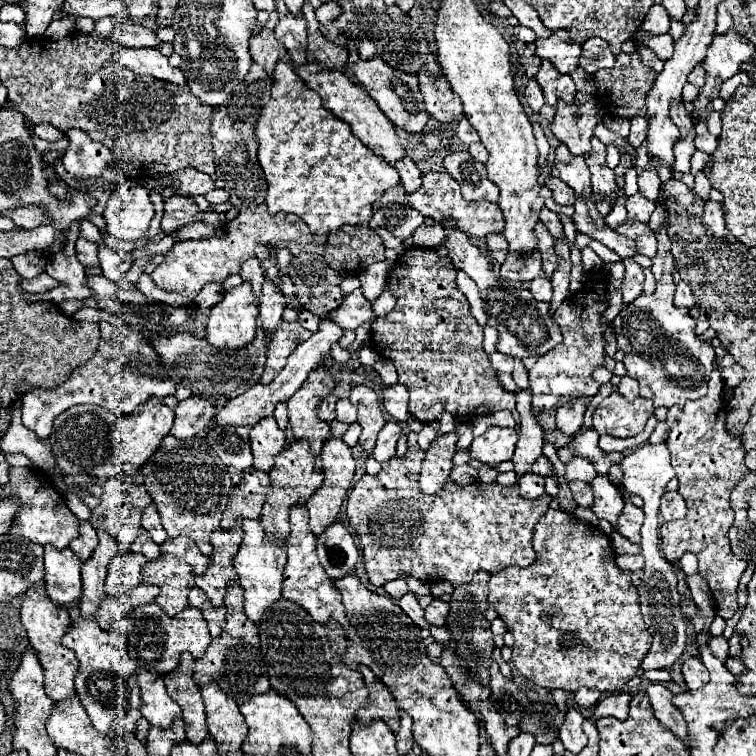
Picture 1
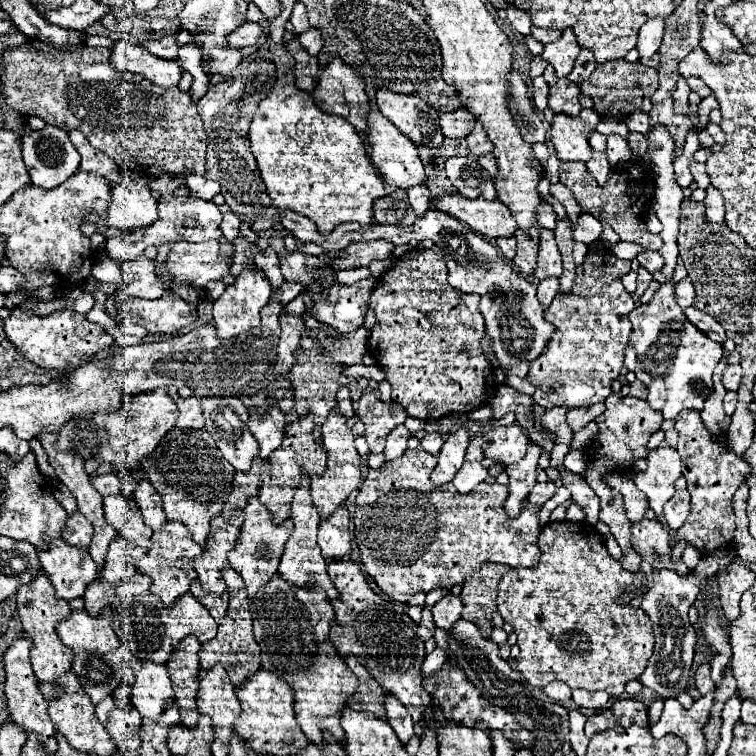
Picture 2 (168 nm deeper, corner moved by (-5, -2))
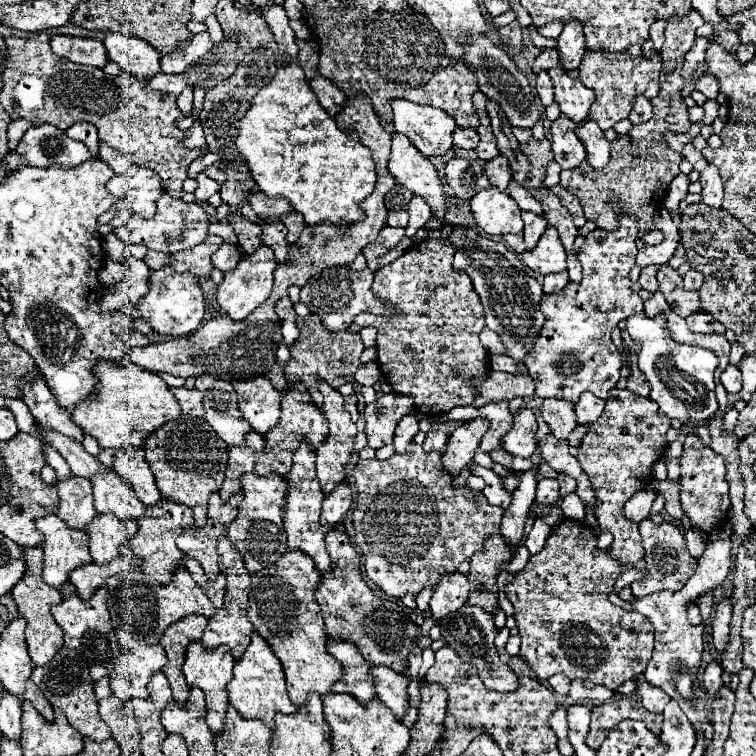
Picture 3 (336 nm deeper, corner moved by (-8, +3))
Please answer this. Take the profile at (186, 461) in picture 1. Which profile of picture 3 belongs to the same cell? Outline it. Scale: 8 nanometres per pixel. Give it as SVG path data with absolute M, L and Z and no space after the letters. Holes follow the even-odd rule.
M182 414L148 436L144 442L144 458L156 476L162 496L192 508L196 526L204 528L208 500L220 490L228 468L228 446L216 436L212 426L204 418L192 420L192 416Z

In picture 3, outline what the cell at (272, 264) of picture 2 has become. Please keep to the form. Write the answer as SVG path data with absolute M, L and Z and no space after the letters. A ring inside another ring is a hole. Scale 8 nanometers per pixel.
M230 212L228 214L228 222L234 226L234 230L236 230L236 236L238 236L238 244L242 246L242 250L246 252L246 254L252 254L256 248L260 248L262 246L262 228L260 226L256 226L254 222L250 222L250 220L246 220L242 214L234 214L234 212Z

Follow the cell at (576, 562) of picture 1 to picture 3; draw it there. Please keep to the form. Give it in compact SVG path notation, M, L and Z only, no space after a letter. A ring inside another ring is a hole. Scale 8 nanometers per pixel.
M564 518L558 526L552 528L546 546L538 554L532 554L526 568L504 586L504 594L516 610L514 618L522 638L520 656L538 680L548 680L550 676L562 672L570 680L590 680L610 690L618 690L626 680L642 674L652 656L652 622L634 610L614 606L608 600L608 594L612 592L618 576L622 574L622 564L612 558L608 550L600 550L596 542L598 538L586 522Z

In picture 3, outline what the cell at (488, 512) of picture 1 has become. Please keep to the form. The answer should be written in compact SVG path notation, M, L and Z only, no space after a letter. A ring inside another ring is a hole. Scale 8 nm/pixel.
M410 444L408 446L408 452L406 454L392 454L388 460L358 460L358 464L354 466L354 474L352 474L354 482L356 482L356 488L358 488L358 498L356 498L356 508L352 512L352 520L354 520L354 530L356 530L356 544L364 556L364 570L366 570L366 576L378 584L386 594L394 596L394 598L404 598L408 592L412 594L418 594L420 590L424 590L426 586L436 586L442 576L446 574L452 574L458 570L458 564L462 562L468 562L476 552L480 552L484 548L484 542L492 536L492 534L500 534L500 520L502 520L502 514L504 514L504 508L502 506L492 506L488 504L486 496L478 490L472 490L472 488L454 488L452 486L452 476L448 476L442 468L440 468L440 452L424 452L422 446L418 444Z

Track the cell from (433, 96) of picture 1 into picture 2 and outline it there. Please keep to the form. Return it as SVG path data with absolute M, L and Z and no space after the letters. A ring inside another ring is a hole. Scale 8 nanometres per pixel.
M461 107L459 111L453 111L453 113L441 113L439 121L441 121L443 135L451 137L451 139L467 137L475 125L475 117L465 107Z

